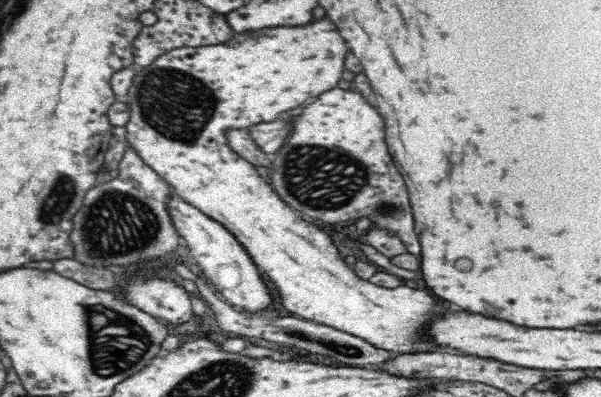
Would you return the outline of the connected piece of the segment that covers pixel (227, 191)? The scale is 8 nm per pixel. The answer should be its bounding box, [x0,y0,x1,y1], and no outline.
[118,18,444,355]

